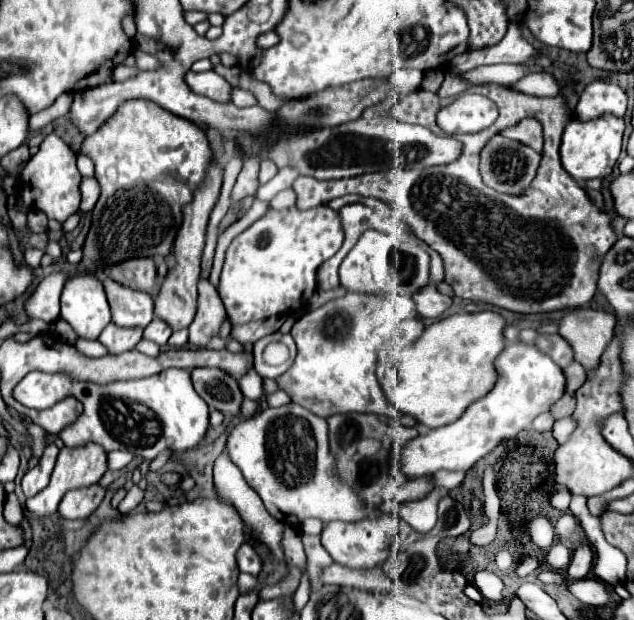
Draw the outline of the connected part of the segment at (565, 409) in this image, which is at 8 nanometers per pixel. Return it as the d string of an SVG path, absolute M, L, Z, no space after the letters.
M564 394L552 408L550 412L554 414L554 418L564 418L564 416L570 416L574 412L574 406L576 406L576 398L574 394Z

